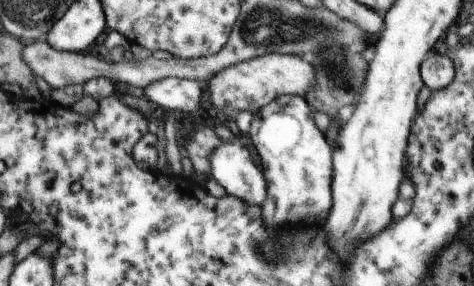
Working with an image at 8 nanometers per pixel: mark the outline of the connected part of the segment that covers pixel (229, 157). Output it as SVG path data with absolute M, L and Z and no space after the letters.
M238 138L232 143L222 143L209 157L211 164L211 176L216 182L223 186L228 195L235 196L245 203L250 202L252 206L261 206L267 197L268 183L264 178L264 173L256 167L252 156L246 147L240 143Z

